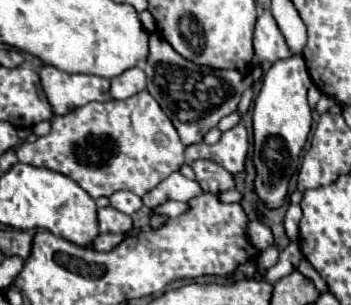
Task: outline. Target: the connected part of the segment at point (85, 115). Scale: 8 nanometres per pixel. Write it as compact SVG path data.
M142 91L124 101L88 103L66 115L56 115L52 131L34 143L16 147L16 155L22 163L46 167L74 179L92 199L110 197L120 189L142 197L180 169L184 145L156 99Z

